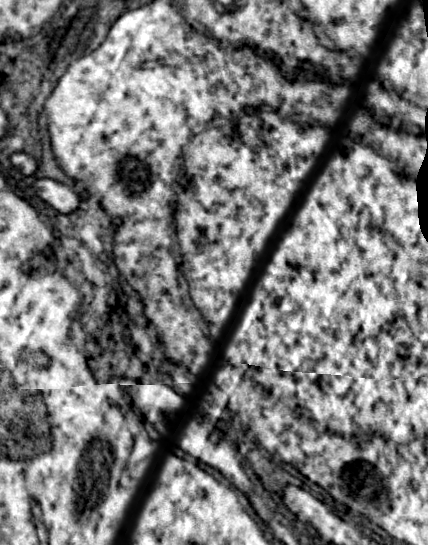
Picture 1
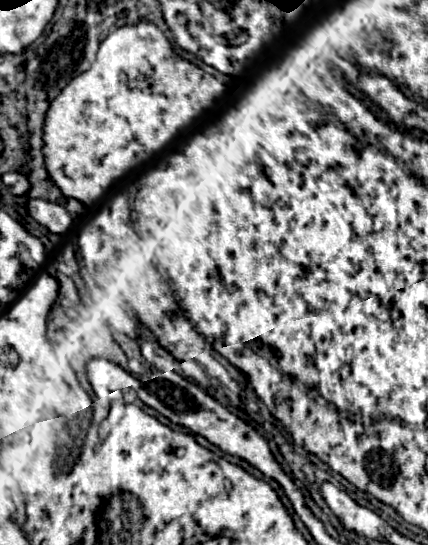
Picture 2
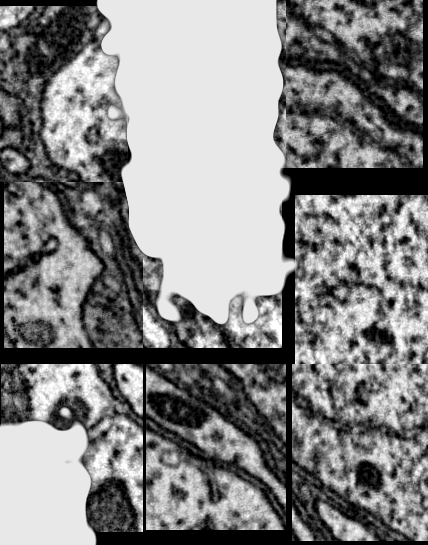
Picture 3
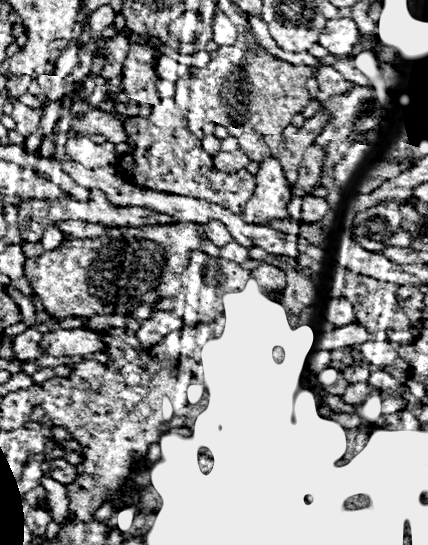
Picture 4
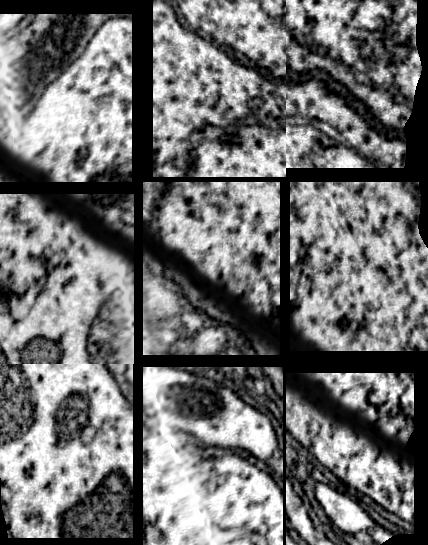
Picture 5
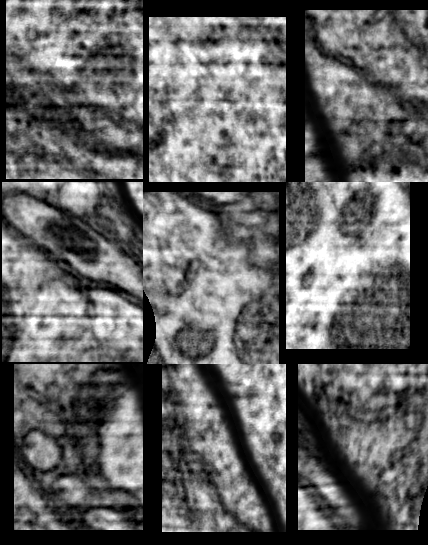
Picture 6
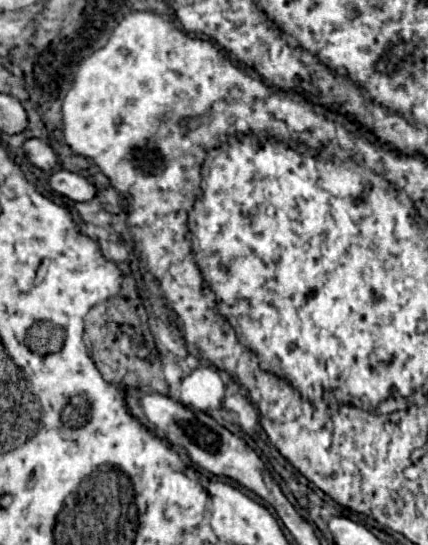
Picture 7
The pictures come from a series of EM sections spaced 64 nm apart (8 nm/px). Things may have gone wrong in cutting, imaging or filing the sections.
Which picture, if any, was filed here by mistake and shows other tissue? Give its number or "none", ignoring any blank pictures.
4

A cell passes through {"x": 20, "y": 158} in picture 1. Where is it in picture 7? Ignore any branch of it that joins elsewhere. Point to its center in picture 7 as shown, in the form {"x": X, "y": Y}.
{"x": 41, "y": 154}

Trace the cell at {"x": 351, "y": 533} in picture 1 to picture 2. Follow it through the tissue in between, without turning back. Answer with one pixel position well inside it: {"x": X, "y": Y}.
{"x": 362, "y": 520}

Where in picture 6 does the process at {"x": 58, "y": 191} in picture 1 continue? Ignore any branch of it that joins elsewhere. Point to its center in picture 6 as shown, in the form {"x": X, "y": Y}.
{"x": 103, "y": 519}

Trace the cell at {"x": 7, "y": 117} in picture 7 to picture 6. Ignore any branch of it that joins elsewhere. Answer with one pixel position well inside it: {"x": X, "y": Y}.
{"x": 42, "y": 452}

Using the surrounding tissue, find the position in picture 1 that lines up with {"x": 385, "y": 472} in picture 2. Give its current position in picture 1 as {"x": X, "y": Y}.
{"x": 368, "y": 484}

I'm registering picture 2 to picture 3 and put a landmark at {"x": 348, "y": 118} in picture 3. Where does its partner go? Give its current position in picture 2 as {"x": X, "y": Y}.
{"x": 327, "y": 114}

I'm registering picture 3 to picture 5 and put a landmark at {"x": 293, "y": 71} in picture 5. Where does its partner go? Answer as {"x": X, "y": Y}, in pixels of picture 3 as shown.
{"x": 308, "y": 66}

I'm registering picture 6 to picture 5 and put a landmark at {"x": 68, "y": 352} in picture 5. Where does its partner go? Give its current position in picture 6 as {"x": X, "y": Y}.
{"x": 216, "y": 345}

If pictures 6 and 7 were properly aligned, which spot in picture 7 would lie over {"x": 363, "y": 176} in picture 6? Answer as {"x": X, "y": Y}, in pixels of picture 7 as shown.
{"x": 230, "y": 151}

